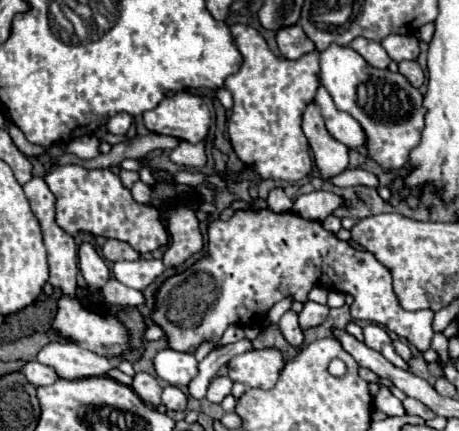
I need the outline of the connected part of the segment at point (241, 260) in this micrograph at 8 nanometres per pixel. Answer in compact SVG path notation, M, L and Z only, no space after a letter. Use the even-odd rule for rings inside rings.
M265 208L265 210L235 210L235 214L233 214L227 222L223 222L223 220L211 220L209 226L207 226L207 254L205 254L201 260L197 260L193 266L189 266L187 270L177 272L177 274L165 278L165 282L163 282L163 284L159 286L159 290L155 292L155 306L153 306L153 310L151 310L151 320L153 320L153 324L157 324L157 326L165 332L165 338L167 338L167 342L169 342L169 348L173 348L173 350L177 350L177 352L189 352L189 354L193 354L203 342L219 342L221 336L223 336L223 332L225 332L227 326L231 326L231 324L237 324L237 326L259 326L259 320L263 322L265 316L267 316L267 312L269 312L277 302L281 302L281 300L287 298L287 296L293 296L293 300L299 300L299 302L307 302L309 290L311 290L313 286L317 286L317 284L323 286L323 288L327 288L327 290L333 290L333 288L335 288L335 290L339 290L339 292L351 294L351 296L355 298L355 316L353 316L355 320L369 320L369 322L375 322L375 324L379 324L379 326L385 326L387 330L395 332L397 336L407 338L409 344L415 346L419 352L425 352L425 350L429 348L431 338L433 338L433 330L431 330L433 312L431 312L431 310L417 310L417 312L407 312L407 310L403 310L401 304L399 304L399 300L397 300L397 296L395 296L395 292L393 292L393 278L391 278L391 272L389 272L371 252L367 252L367 250L357 250L357 248L353 248L349 242L339 240L333 232L327 232L327 230L321 226L321 222L305 220L305 218L301 218L301 216L293 214L293 212L277 214L277 212L273 212L273 210L269 210L269 208Z

